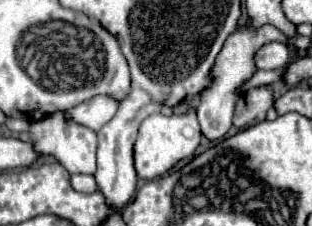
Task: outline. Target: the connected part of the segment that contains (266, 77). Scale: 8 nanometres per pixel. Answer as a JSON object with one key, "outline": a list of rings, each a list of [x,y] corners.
{"outline":[[[277,69],[277,71],[255,71],[255,75],[251,79],[247,79],[247,83],[243,83],[243,87],[239,87],[239,95],[243,95],[243,91],[249,91],[251,87],[277,83],[281,77],[283,77],[283,69]]]}

